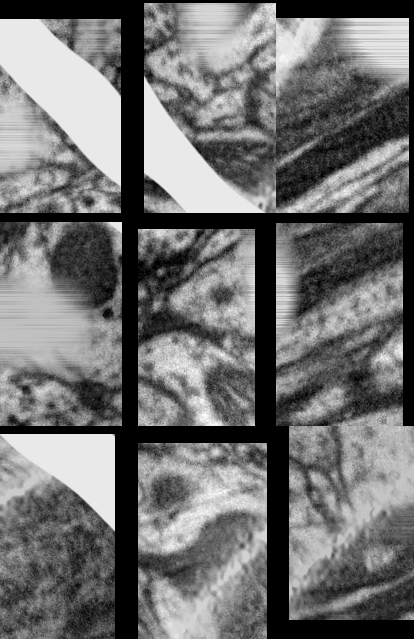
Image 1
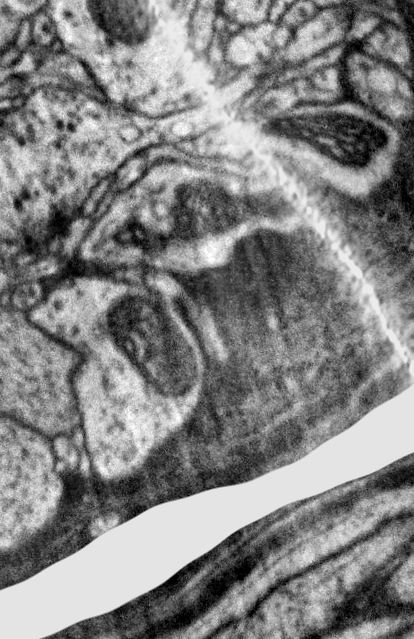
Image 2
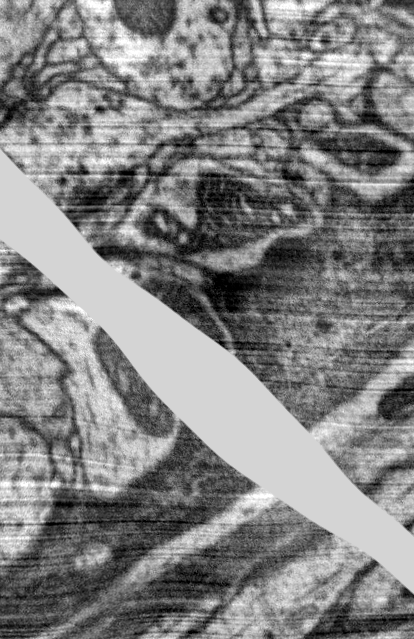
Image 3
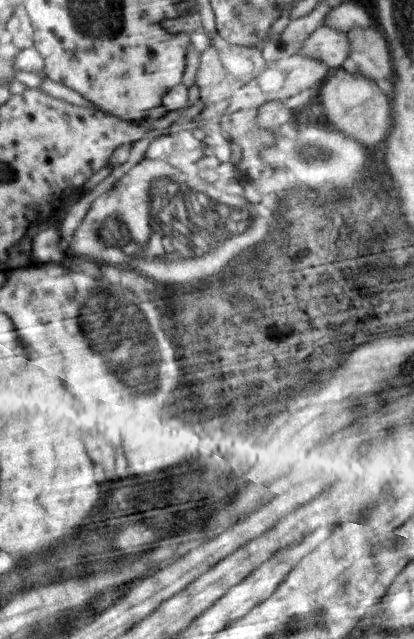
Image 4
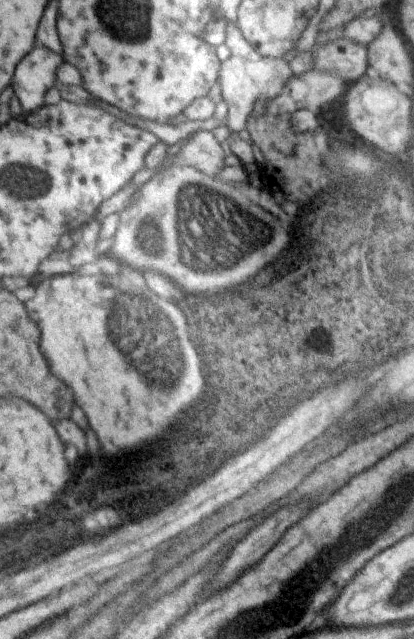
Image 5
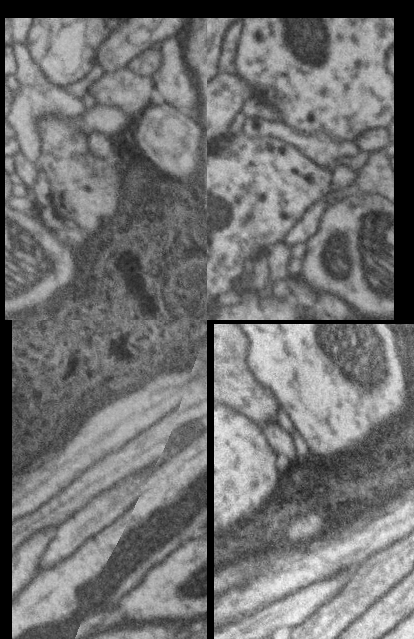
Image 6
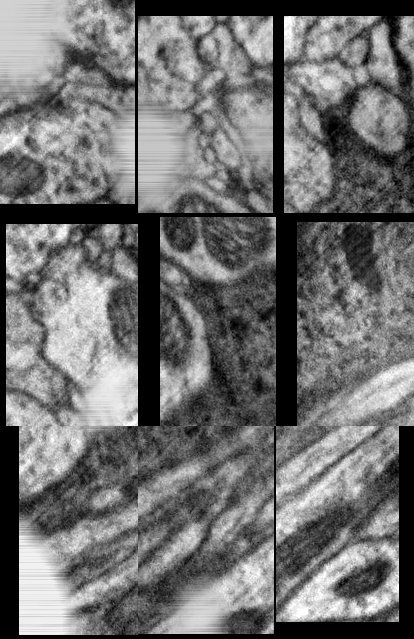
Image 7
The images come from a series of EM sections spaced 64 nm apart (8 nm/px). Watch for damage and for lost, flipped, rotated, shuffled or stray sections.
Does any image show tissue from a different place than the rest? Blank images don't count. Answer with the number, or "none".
none

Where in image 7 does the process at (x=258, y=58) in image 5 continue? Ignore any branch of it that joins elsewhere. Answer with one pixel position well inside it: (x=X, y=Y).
(x=232, y=59)

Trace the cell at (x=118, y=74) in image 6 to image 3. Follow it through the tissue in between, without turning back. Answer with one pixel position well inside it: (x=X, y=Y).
(x=384, y=46)

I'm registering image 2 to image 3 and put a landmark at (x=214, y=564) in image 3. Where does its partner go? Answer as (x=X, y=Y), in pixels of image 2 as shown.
(x=244, y=570)

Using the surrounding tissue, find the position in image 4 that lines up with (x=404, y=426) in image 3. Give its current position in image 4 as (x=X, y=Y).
(x=357, y=437)

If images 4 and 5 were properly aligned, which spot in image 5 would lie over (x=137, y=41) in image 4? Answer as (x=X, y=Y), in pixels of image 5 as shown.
(x=166, y=51)

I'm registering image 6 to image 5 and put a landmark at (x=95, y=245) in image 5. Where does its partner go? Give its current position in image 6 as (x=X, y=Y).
(x=277, y=275)

